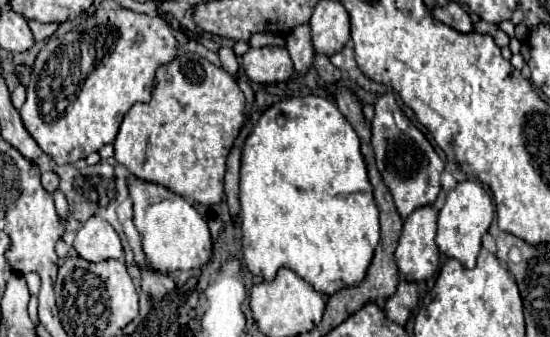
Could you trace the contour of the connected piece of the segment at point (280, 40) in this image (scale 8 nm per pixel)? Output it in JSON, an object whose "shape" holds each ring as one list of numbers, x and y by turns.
{"shape":[[255,33,250,41,250,47,260,48,264,46,286,46,286,39,283,35,274,35,274,33]]}

